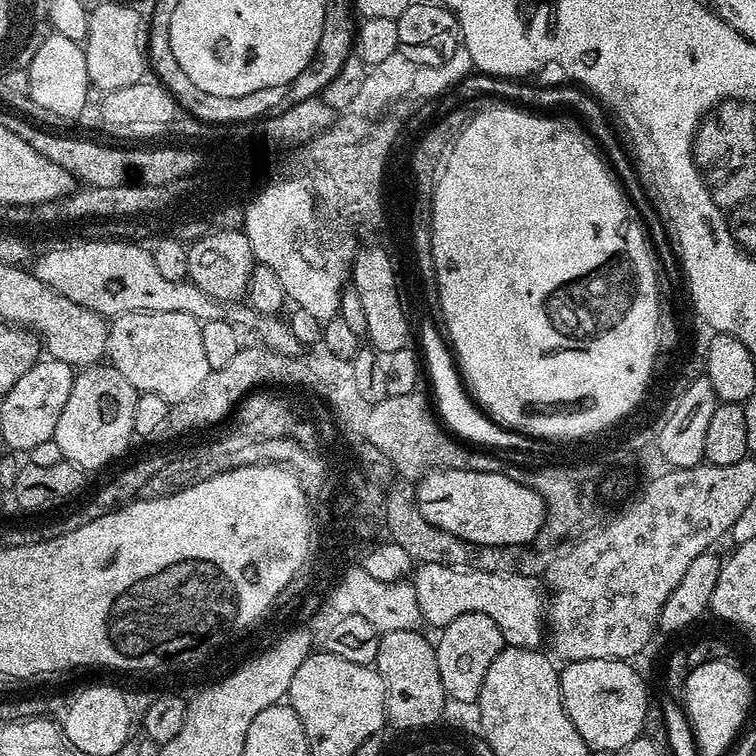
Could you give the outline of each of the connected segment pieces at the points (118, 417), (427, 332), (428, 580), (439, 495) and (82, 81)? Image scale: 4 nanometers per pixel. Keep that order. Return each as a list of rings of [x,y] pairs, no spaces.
[[[111,363],[90,364],[76,372],[70,398],[58,418],[55,440],[62,446],[64,460],[85,470],[104,468],[116,460],[134,440],[134,402],[137,391]]]
[[[423,319],[419,321],[418,332],[420,333],[421,342],[424,343],[422,356],[426,361],[426,372],[427,375],[428,372],[432,375],[432,388],[436,391],[434,404],[438,409],[439,415],[442,417],[443,423],[447,425],[461,441],[471,442],[476,446],[487,446],[492,450],[508,448],[519,450],[524,454],[531,453],[533,449],[529,446],[528,442],[518,440],[518,438],[512,438],[512,436],[506,436],[506,434],[502,432],[502,428],[504,428],[508,422],[506,422],[506,420],[498,420],[496,414],[492,411],[492,407],[489,407],[487,402],[480,404],[478,400],[474,400],[474,396],[468,394],[464,386],[462,386],[462,390],[460,390],[458,380],[456,380],[456,376],[454,376],[454,370],[452,370],[452,366],[450,366],[450,362],[458,362],[458,360],[462,358],[461,350],[458,350],[458,346],[448,346],[448,342],[446,342],[446,344],[440,344],[440,338],[438,338],[438,334],[434,334],[434,328],[430,328]]]
[[[421,564],[415,569],[414,587],[416,598],[420,607],[420,614],[425,625],[433,624],[436,630],[444,628],[458,614],[467,612],[481,612],[494,622],[498,622],[498,630],[502,630],[505,645],[510,648],[539,649],[540,639],[546,636],[546,600],[540,597],[540,588],[537,581],[531,576],[504,576],[500,572],[478,572],[475,570],[461,570],[450,568],[447,564]]]
[[[429,470],[420,477],[416,487],[416,506],[436,520],[449,537],[467,540],[471,544],[485,544],[501,548],[503,544],[531,545],[542,530],[545,518],[545,500],[523,479],[507,476],[507,471],[480,473],[478,470]]]
[[[57,32],[48,34],[28,64],[27,71],[29,74],[27,99],[36,103],[42,111],[68,120],[87,106],[90,85],[86,74],[86,58],[83,47],[77,41],[62,38],[62,34]]]

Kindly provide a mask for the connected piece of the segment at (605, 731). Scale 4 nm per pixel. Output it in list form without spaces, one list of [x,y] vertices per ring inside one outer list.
[[[594,658],[573,660],[563,667],[559,673],[564,709],[593,753],[622,750],[622,746],[641,739],[650,695],[646,680],[631,669],[629,661]]]

